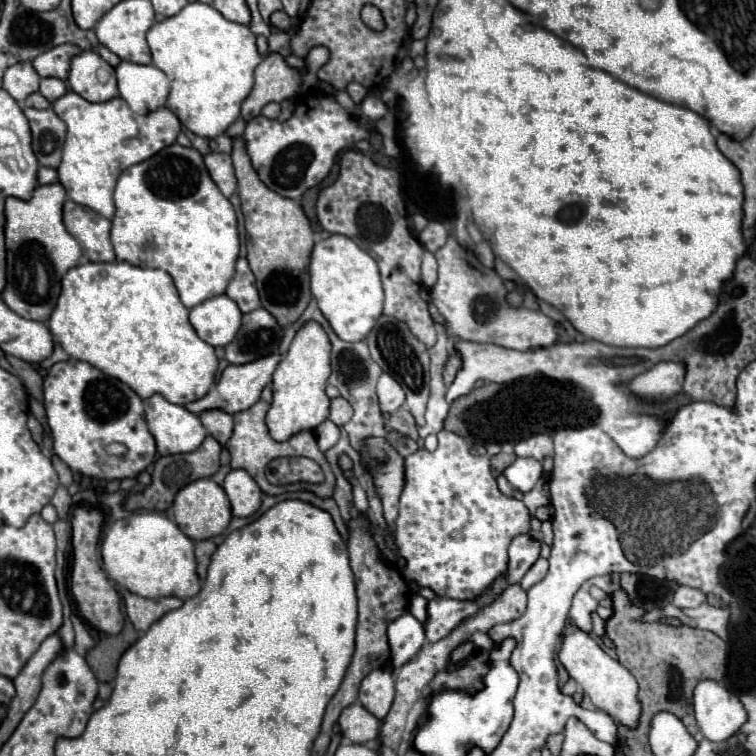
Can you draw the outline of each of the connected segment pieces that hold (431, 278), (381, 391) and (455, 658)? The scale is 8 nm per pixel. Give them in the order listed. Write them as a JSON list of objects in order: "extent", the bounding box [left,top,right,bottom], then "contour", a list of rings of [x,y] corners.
[{"extent":[421,252,437,288],"contour":[[[423,252],[423,266],[421,266],[421,284],[423,288],[431,288],[437,280],[437,260],[431,252]]]},{"extent":[377,374,405,414],"contour":[[[381,374],[377,382],[377,398],[383,414],[393,414],[405,404],[405,392],[389,374]]]},{"extent":[449,642,475,662],"contour":[[[465,642],[465,644],[461,644],[461,646],[457,646],[453,652],[451,652],[451,658],[449,658],[449,662],[459,662],[459,660],[463,660],[463,658],[467,658],[469,654],[473,654],[475,652],[475,648],[473,648],[473,644],[469,644],[469,642]]]}]

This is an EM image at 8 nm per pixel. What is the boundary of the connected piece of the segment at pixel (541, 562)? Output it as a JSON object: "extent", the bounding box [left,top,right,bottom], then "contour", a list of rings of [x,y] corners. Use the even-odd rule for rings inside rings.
{"extent":[521,557,549,590],"contour":[[[540,557],[529,570],[527,570],[527,574],[523,576],[523,580],[521,580],[521,586],[523,586],[523,590],[529,590],[533,584],[537,584],[537,582],[541,582],[543,578],[545,578],[545,574],[547,574],[549,568],[549,562],[547,559]]]}

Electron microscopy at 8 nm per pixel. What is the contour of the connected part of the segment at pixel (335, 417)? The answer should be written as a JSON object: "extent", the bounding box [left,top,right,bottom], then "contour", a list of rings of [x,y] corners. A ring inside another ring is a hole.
{"extent":[329,396,353,426],"contour":[[[341,396],[331,400],[331,408],[329,410],[331,410],[329,420],[333,420],[337,426],[345,426],[349,422],[349,418],[353,416],[353,406]]]}

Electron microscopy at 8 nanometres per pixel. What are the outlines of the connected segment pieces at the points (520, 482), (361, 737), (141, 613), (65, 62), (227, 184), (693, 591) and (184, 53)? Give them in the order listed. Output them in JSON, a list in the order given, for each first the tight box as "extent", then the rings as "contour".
[{"extent":[503,458,543,494],"contour":[[[517,458],[511,466],[507,466],[503,470],[503,476],[509,480],[509,484],[515,490],[527,494],[541,478],[541,472],[543,472],[541,462],[537,462],[533,458]]]},{"extent":[339,702,381,744],"contour":[[[353,702],[341,712],[339,726],[343,736],[347,736],[355,744],[365,744],[375,740],[381,730],[381,722],[373,718],[373,714],[369,714],[369,710],[361,706],[361,702]]]},{"extent":[123,590,183,632],"contour":[[[127,590],[123,592],[123,602],[125,602],[125,610],[127,610],[131,624],[139,632],[145,632],[163,614],[167,614],[169,610],[175,610],[183,604],[183,600],[175,598],[175,596],[151,600],[151,598],[143,598],[143,596],[137,596],[133,592],[127,592]]]},{"extent":[33,44,83,80],"contour":[[[61,44],[61,46],[55,46],[55,48],[47,50],[45,54],[37,56],[33,60],[33,68],[37,70],[37,74],[41,78],[53,76],[53,78],[59,78],[59,80],[67,80],[71,58],[81,54],[81,52],[83,50],[75,44]]]},{"extent":[205,152,237,196],"contour":[[[211,152],[205,156],[205,166],[213,178],[213,182],[219,186],[219,190],[225,196],[231,196],[237,188],[237,178],[231,162],[231,154],[223,152]]]},{"extent":[673,586,707,608],"contour":[[[679,586],[675,596],[673,596],[673,604],[677,608],[697,608],[707,600],[705,592],[697,590],[697,588],[689,588],[689,586]]]},{"extent":[147,2,261,138],"contour":[[[203,2],[187,4],[179,14],[157,22],[147,32],[147,42],[153,54],[153,66],[163,70],[171,82],[171,96],[167,108],[181,120],[185,128],[203,138],[217,138],[223,134],[241,114],[241,104],[253,88],[253,70],[261,62],[261,54],[255,46],[255,34],[245,24],[223,18],[213,6]]]}]

